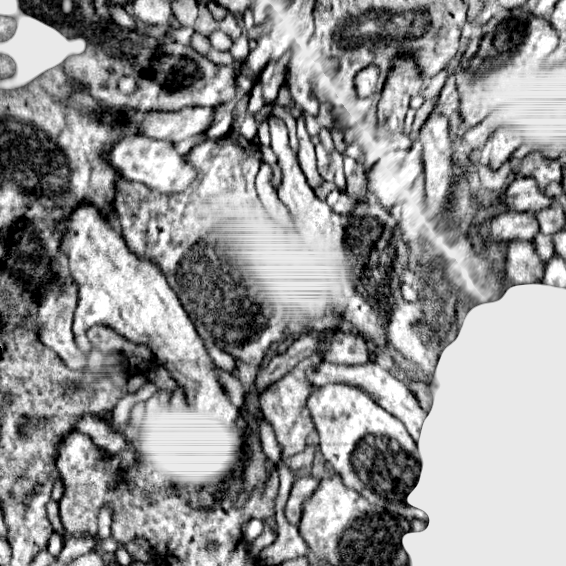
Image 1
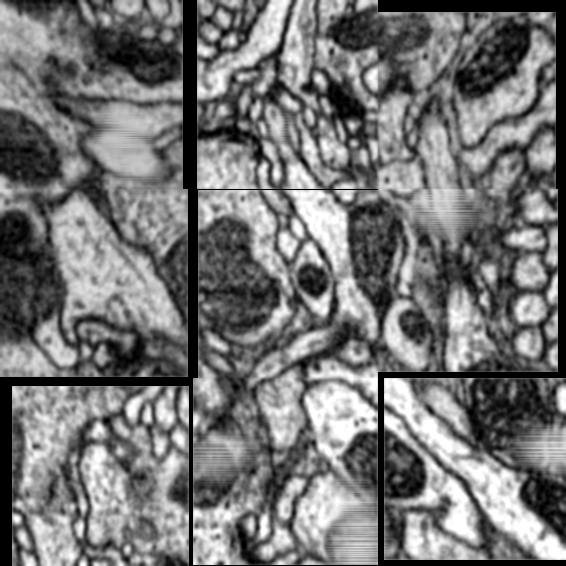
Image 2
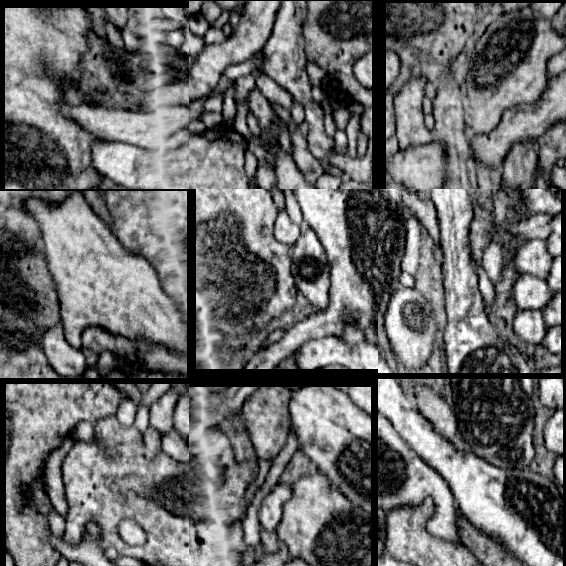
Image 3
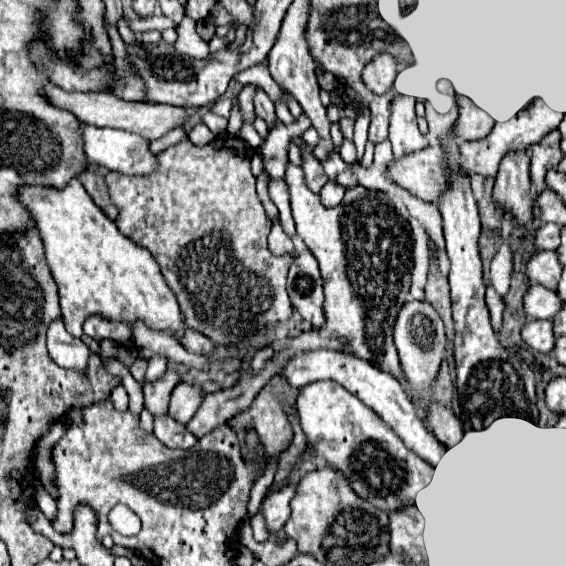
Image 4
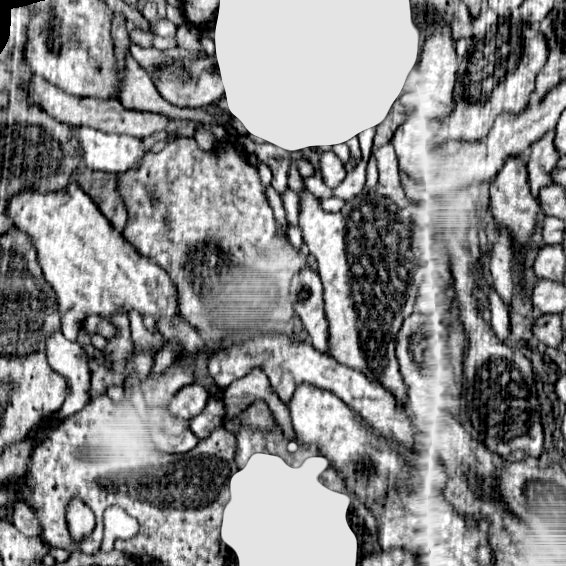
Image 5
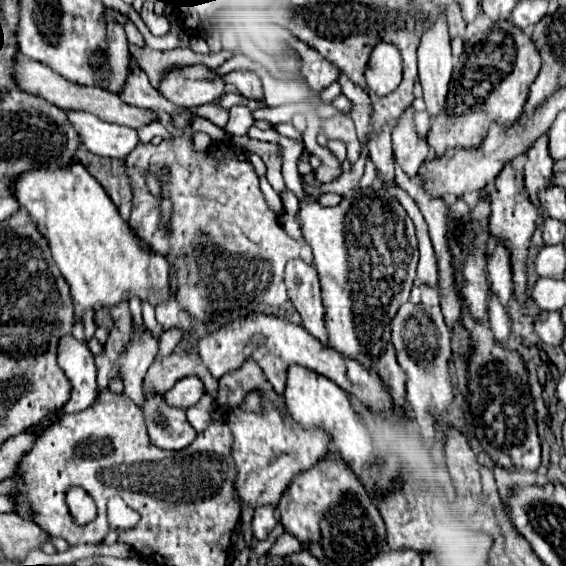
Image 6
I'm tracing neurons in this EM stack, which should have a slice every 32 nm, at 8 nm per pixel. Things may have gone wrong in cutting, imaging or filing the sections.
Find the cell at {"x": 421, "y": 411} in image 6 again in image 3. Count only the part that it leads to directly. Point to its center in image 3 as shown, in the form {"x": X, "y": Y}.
{"x": 411, "y": 326}

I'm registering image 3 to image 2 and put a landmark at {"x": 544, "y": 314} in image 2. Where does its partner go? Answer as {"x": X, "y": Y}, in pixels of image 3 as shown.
{"x": 543, "y": 299}

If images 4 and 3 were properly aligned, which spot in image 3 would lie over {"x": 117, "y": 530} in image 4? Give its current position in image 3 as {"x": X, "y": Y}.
{"x": 124, "y": 542}

